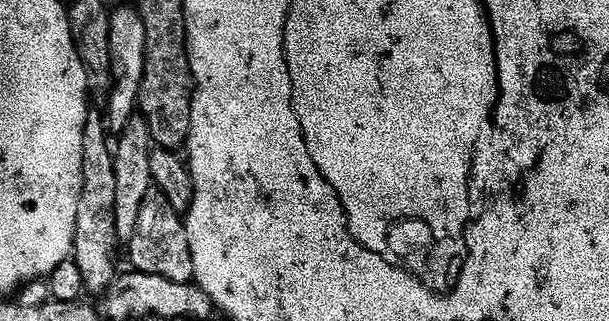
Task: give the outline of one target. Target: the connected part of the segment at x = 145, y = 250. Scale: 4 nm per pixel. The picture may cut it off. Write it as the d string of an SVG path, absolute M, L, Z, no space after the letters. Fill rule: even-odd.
M152 189L141 205L141 217L137 217L137 229L129 244L131 267L146 275L165 277L169 281L190 283L193 273L193 253L189 249L189 237L184 216L178 215L158 189Z

